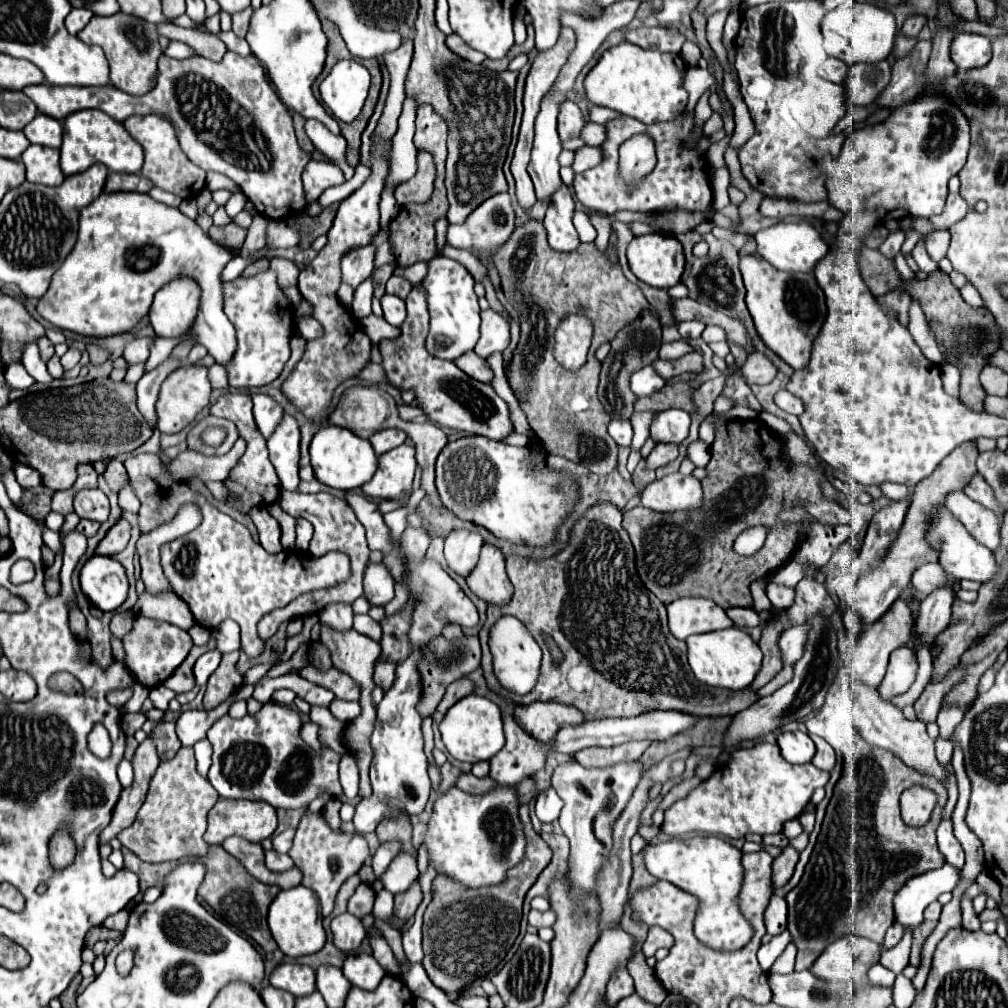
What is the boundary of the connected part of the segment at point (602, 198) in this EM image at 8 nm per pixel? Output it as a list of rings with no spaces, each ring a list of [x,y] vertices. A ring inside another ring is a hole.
[[[683,112],[681,118],[675,122],[659,122],[645,126],[631,116],[619,116],[605,124],[607,138],[599,146],[603,152],[603,160],[581,174],[575,174],[573,190],[577,200],[591,212],[599,212],[611,216],[619,210],[629,212],[671,212],[671,210],[685,210],[685,212],[705,212],[713,202],[711,190],[711,166],[707,158],[699,152],[699,140],[691,140],[695,130],[695,116],[691,112]],[[649,132],[655,140],[657,148],[657,166],[655,170],[645,176],[633,190],[629,190],[615,174],[617,170],[617,150],[621,142],[631,138],[633,134]]]

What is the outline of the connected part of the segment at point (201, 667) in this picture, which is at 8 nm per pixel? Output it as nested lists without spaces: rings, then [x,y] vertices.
[[[209,650],[209,652],[205,652],[197,660],[197,664],[195,664],[195,678],[197,678],[197,684],[199,686],[205,686],[207,684],[209,676],[217,670],[219,662],[221,662],[221,652],[219,650]]]

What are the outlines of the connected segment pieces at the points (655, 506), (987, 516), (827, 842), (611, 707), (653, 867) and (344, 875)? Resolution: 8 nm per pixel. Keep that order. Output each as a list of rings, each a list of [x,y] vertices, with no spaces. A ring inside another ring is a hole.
[[[681,472],[667,474],[641,492],[641,504],[655,512],[695,510],[701,506],[701,500],[701,482],[695,476],[683,476]]]
[[[951,492],[945,498],[945,506],[963,522],[963,526],[969,530],[969,534],[985,544],[989,550],[995,550],[1001,542],[999,528],[1001,520],[995,512],[985,510],[985,506],[979,506],[979,502],[973,502],[967,498],[965,492]]]
[[[857,732],[845,748],[843,760],[843,776],[835,792],[849,794],[851,802],[829,802],[821,836],[817,838],[817,850],[811,854],[801,882],[787,894],[787,930],[797,946],[797,972],[809,970],[825,946],[841,938],[841,934],[853,932],[881,944],[887,928],[895,922],[893,896],[897,890],[909,878],[945,864],[943,854],[939,860],[935,830],[941,822],[947,790],[935,778],[915,774],[895,754],[867,744]],[[871,770],[873,774],[869,774]],[[849,780],[853,784],[847,784]],[[913,784],[927,786],[939,796],[931,820],[921,828],[907,826],[899,810],[901,792]]]
[[[613,504],[589,508],[585,518],[575,524],[571,544],[559,556],[545,562],[509,556],[507,574],[515,586],[513,600],[507,606],[489,606],[487,622],[479,632],[483,648],[481,668],[495,694],[511,698],[515,704],[555,698],[579,708],[585,722],[637,716],[643,710],[733,716],[759,700],[759,694],[751,690],[751,686],[737,692],[711,688],[699,684],[691,674],[687,664],[687,644],[669,632],[665,604],[639,580],[635,570],[635,550],[627,530],[621,526],[621,512]],[[567,568],[573,572],[567,574]],[[501,616],[521,618],[543,653],[539,682],[535,684],[535,690],[525,696],[511,696],[493,676],[487,638],[489,628]],[[544,634],[559,644],[565,656],[559,666],[551,664]]]
[[[695,836],[695,838],[673,838],[659,844],[647,844],[643,848],[643,860],[649,874],[659,880],[667,880],[681,890],[695,894],[701,902],[695,918],[695,936],[715,950],[737,950],[751,938],[751,926],[741,916],[739,906],[731,898],[739,896],[743,866],[741,850],[717,836]],[[715,926],[719,930],[715,930]],[[727,928],[727,930],[725,930]]]
[[[305,812],[297,826],[297,834],[289,856],[303,874],[301,886],[311,888],[319,896],[321,914],[329,916],[333,912],[333,902],[341,884],[363,866],[365,858],[369,856],[369,846],[361,834],[349,834],[343,830],[329,828],[321,812]]]

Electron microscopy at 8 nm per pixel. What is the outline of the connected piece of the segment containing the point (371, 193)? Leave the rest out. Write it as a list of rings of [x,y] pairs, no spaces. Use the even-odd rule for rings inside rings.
[[[373,144],[373,174],[367,178],[367,182],[355,190],[349,198],[345,198],[337,210],[337,216],[333,220],[331,230],[327,232],[327,244],[319,250],[317,258],[313,258],[299,274],[297,288],[301,296],[311,304],[313,312],[311,316],[321,322],[323,336],[307,340],[303,358],[297,362],[289,378],[283,382],[281,392],[287,396],[287,400],[313,424],[321,426],[321,422],[327,418],[327,410],[331,406],[331,398],[335,388],[355,378],[365,366],[371,364],[371,340],[365,334],[361,322],[347,312],[347,308],[339,302],[337,290],[341,284],[341,258],[353,250],[371,244],[371,238],[379,232],[379,196],[385,186],[385,178],[389,172],[389,158],[377,156],[377,146]]]

